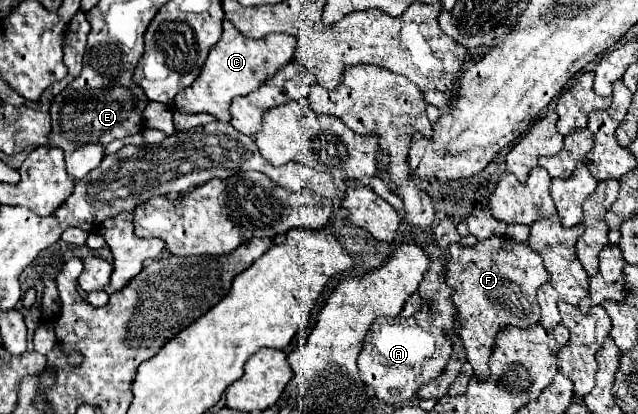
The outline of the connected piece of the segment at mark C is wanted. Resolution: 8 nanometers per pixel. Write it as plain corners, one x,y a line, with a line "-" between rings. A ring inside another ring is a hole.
226,19
222,37
216,43
216,47
210,51
202,73
190,87
186,87
186,91
180,91
174,97
172,109
180,113
210,113
216,121
228,123
232,99
248,95
260,85
264,85
268,77
272,79
280,67
290,63
294,45
296,45
296,39
292,35
282,35
282,33
270,33
266,39
258,39
258,41
246,39

